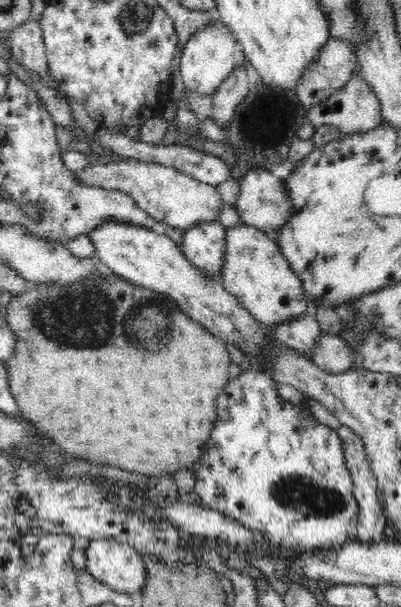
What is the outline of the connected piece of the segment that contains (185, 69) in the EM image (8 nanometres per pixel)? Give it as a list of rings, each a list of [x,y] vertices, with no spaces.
[[[221,22],[197,29],[185,43],[180,57],[180,72],[185,88],[197,94],[215,94],[219,85],[229,76],[235,64],[235,44],[238,40],[233,31]]]

